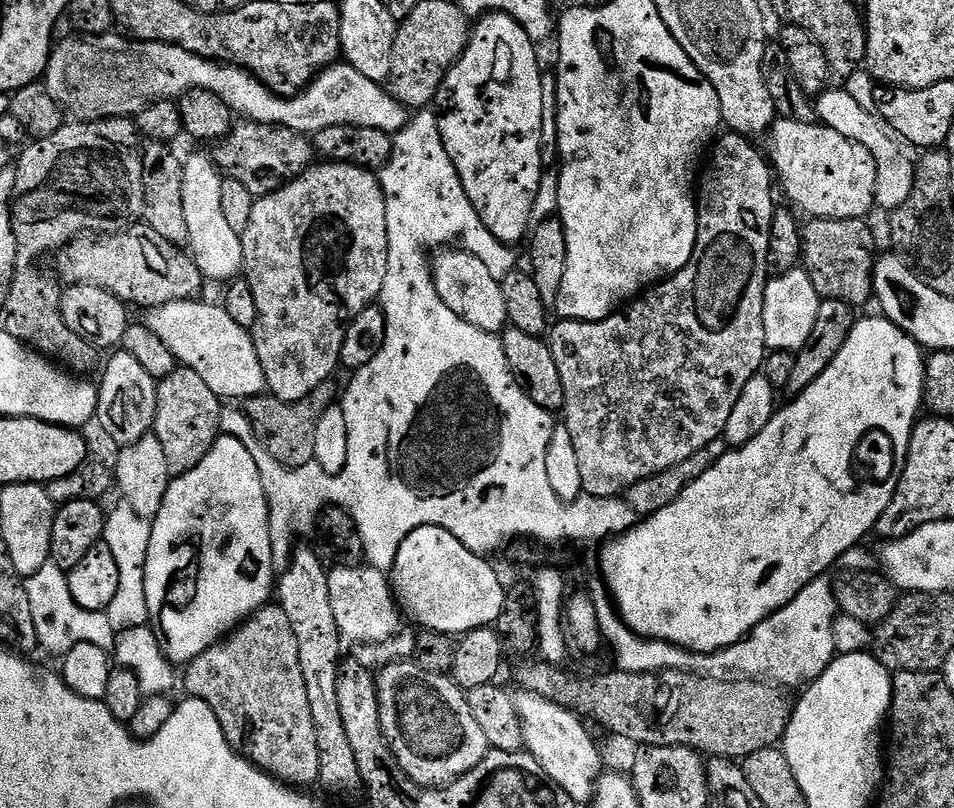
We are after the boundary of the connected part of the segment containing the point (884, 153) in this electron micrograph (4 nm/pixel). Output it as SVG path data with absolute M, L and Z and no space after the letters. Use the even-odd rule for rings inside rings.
M835 90L824 92L815 101L814 107L821 121L827 122L847 140L861 144L865 153L875 161L878 171L876 204L879 207L889 208L889 210L901 208L914 194L916 168L913 163L908 164L907 158L896 146L897 141L893 136L891 126L873 109L871 112L858 97L851 96L848 92L835 92Z

